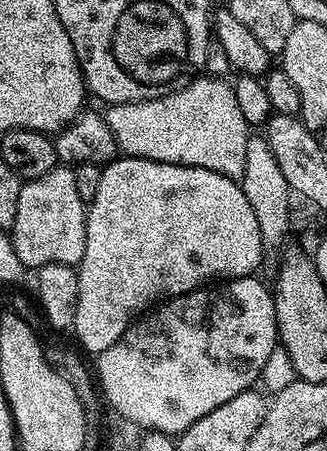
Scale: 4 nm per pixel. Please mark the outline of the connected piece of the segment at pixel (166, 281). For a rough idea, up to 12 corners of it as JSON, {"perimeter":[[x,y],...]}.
{"perimeter":[[117,157],[71,329],[92,356],[161,300],[255,275],[239,181]]}

